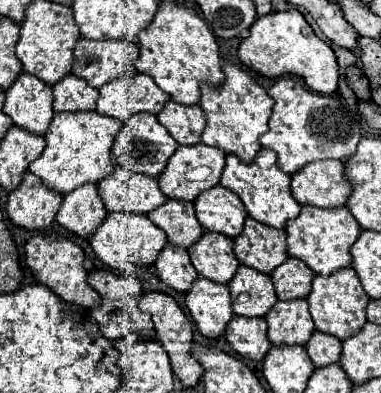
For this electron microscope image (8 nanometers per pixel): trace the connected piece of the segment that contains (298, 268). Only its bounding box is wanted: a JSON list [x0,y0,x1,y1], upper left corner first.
[272,257,314,299]

